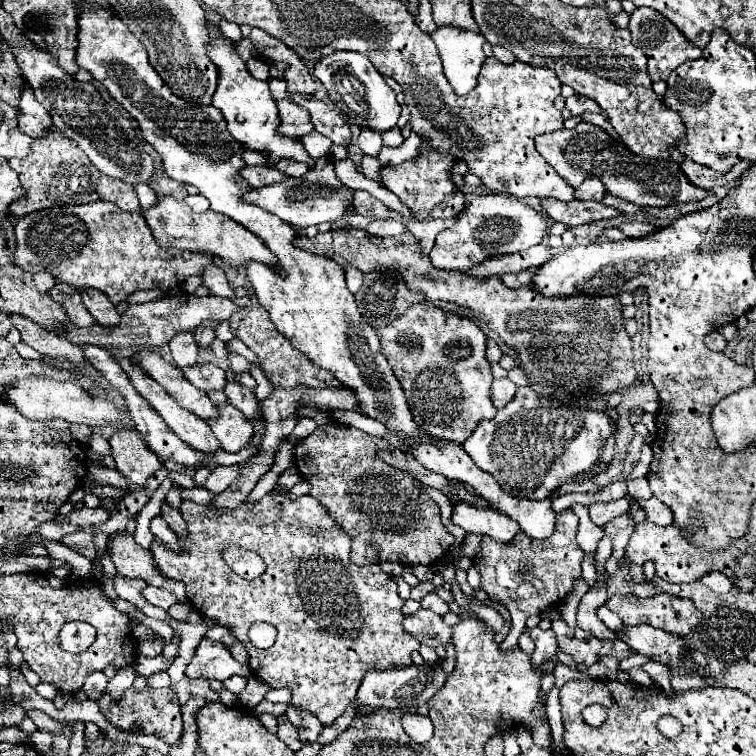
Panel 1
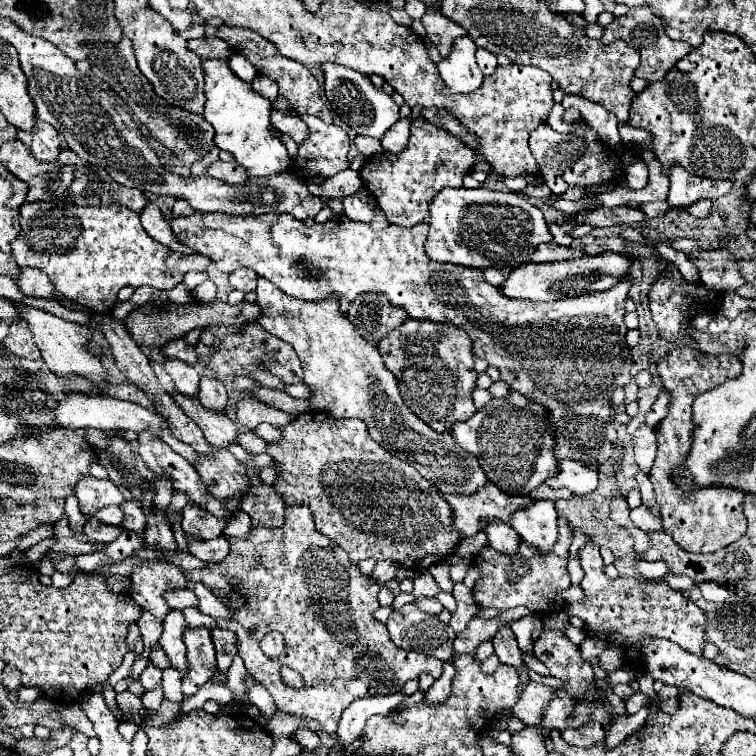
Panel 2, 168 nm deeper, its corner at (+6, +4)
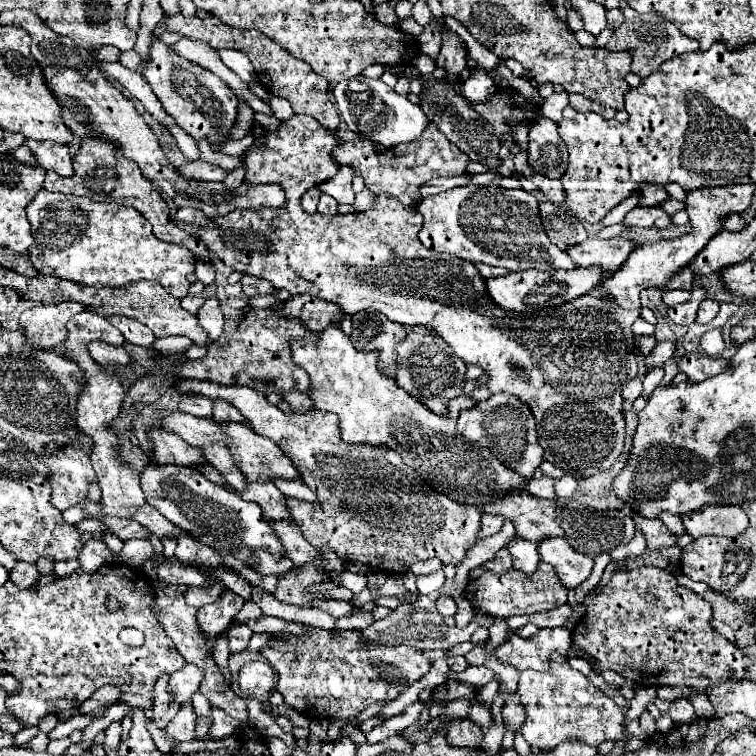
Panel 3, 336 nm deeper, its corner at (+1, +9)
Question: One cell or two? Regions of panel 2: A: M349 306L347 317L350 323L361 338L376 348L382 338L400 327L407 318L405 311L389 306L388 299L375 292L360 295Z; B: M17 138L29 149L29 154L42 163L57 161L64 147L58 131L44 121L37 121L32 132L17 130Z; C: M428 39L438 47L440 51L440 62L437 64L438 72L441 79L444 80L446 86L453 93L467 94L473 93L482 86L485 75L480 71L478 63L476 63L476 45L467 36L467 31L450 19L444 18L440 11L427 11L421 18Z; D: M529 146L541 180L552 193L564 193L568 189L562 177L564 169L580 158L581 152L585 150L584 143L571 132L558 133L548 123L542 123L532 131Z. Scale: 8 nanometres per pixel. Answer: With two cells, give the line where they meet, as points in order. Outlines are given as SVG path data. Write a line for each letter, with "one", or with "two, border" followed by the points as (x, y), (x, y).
A: one
B: one
C: two, border (466, 36), (459, 37), (454, 42), (450, 52), (441, 58)
D: one

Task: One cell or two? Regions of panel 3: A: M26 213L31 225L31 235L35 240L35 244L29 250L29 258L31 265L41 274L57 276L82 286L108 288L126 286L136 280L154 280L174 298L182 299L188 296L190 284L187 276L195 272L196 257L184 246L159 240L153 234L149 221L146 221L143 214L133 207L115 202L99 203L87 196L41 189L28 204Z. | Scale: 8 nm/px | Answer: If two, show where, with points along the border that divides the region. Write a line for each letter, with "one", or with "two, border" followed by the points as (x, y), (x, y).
A: one

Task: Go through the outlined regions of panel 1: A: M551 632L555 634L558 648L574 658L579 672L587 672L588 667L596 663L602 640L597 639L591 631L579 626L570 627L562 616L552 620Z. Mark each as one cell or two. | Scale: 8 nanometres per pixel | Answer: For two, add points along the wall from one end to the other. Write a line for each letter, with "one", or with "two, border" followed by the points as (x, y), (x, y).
A: one

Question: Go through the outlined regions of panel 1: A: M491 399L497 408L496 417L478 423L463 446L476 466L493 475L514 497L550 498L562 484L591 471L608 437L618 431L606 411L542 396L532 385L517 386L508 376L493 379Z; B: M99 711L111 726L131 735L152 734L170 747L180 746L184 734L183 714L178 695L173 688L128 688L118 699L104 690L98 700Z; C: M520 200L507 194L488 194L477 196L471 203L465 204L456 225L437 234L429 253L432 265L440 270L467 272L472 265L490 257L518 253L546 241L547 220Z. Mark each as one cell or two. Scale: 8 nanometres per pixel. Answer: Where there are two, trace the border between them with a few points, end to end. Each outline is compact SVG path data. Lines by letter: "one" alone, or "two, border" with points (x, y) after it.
A: two, border (519, 386), (511, 399), (504, 406), (497, 409)
B: one
C: one

